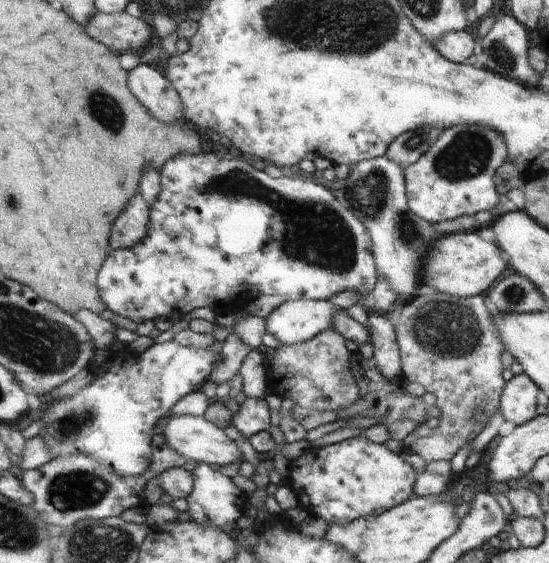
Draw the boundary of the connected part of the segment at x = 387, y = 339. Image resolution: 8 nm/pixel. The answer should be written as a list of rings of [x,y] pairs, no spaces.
[[[367,309],[368,322],[370,327],[369,343],[373,346],[373,358],[376,368],[386,380],[398,380],[403,374],[400,360],[400,351],[397,343],[394,326],[383,314]]]

